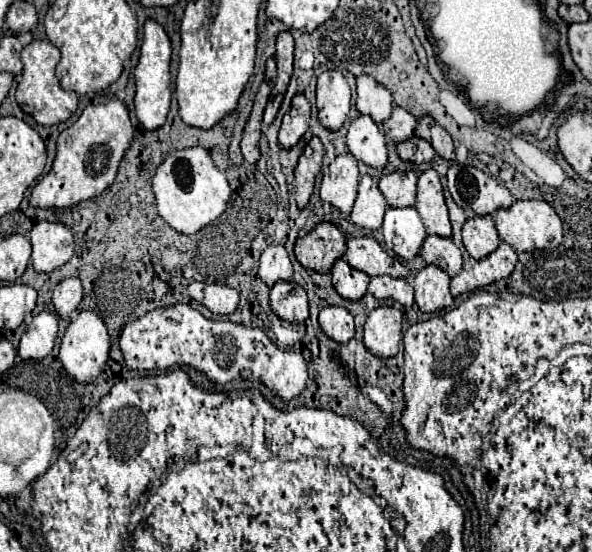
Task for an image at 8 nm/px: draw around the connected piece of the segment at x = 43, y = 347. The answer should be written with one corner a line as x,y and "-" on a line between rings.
41,311
31,319
31,325
27,325
17,355
21,359
43,359
51,353
57,339
57,317
49,311

